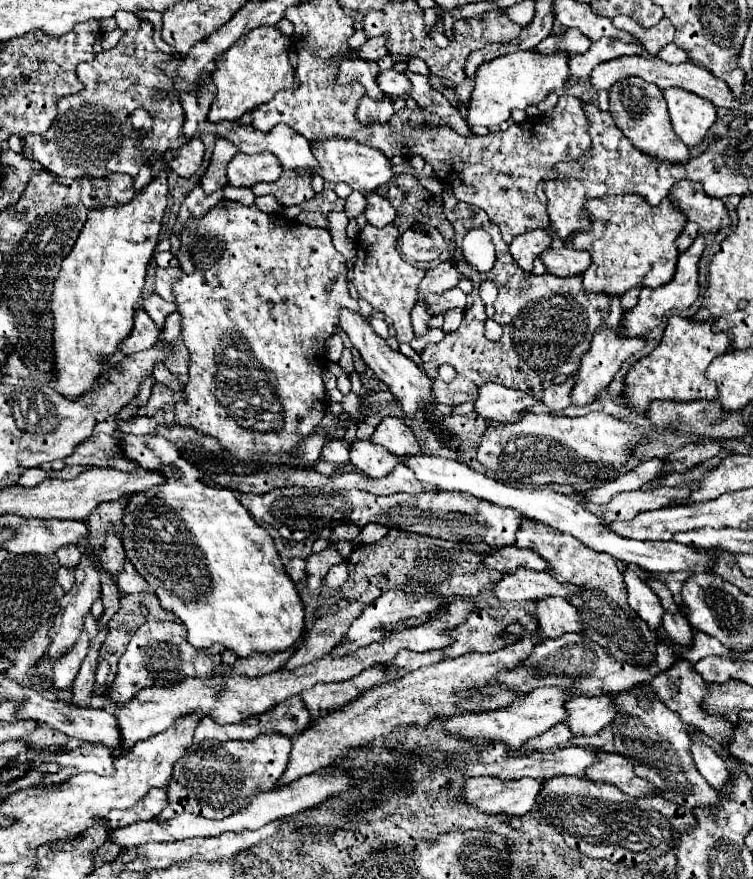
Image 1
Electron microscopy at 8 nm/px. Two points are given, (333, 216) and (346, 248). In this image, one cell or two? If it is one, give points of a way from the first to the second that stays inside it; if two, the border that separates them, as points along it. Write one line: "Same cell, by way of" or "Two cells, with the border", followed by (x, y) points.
Same cell, by way of (342, 232)

